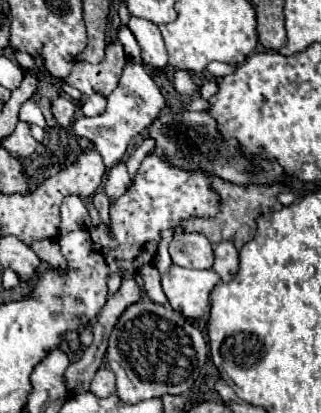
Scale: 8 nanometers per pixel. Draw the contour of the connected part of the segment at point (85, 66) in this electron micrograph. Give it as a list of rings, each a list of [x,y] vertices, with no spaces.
[[[114,42],[108,46],[108,52],[102,62],[98,64],[76,62],[64,80],[66,84],[82,92],[82,98],[80,98],[80,104],[82,104],[94,92],[108,96],[118,86],[118,78],[126,62],[128,62],[128,56],[124,54],[122,44]]]

